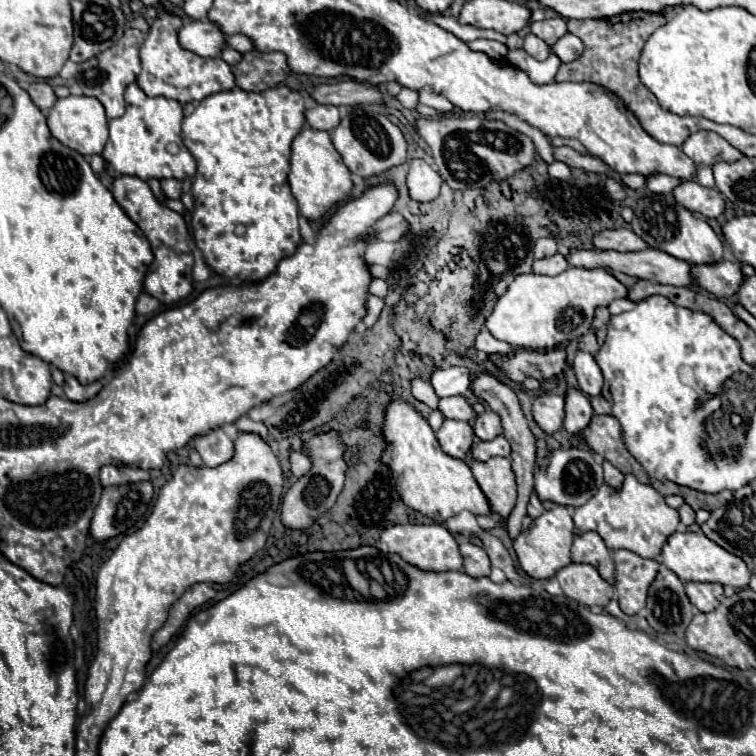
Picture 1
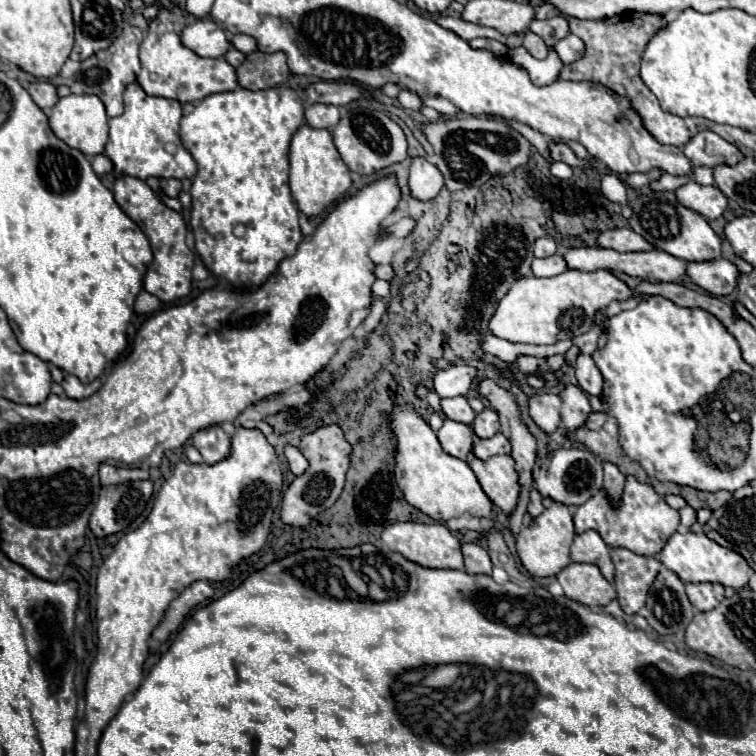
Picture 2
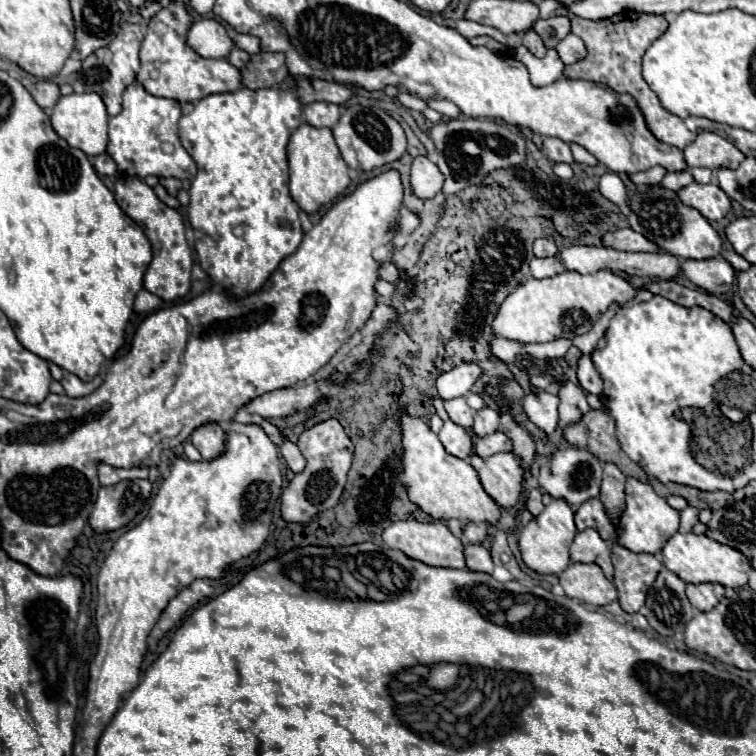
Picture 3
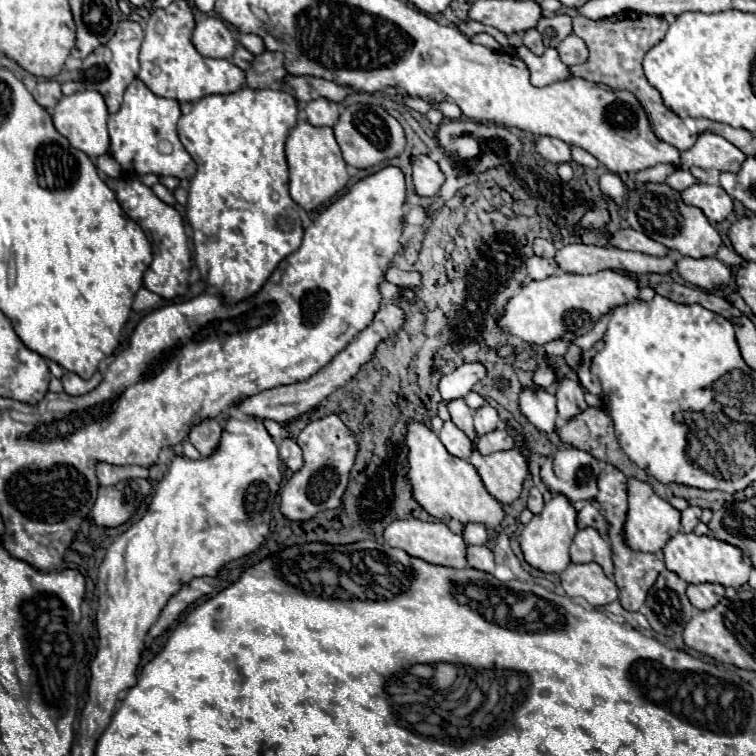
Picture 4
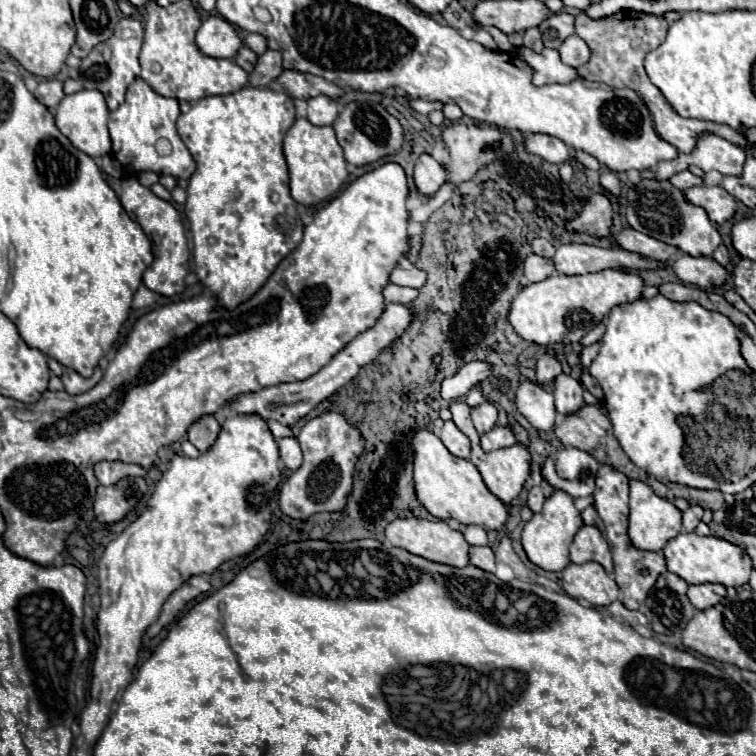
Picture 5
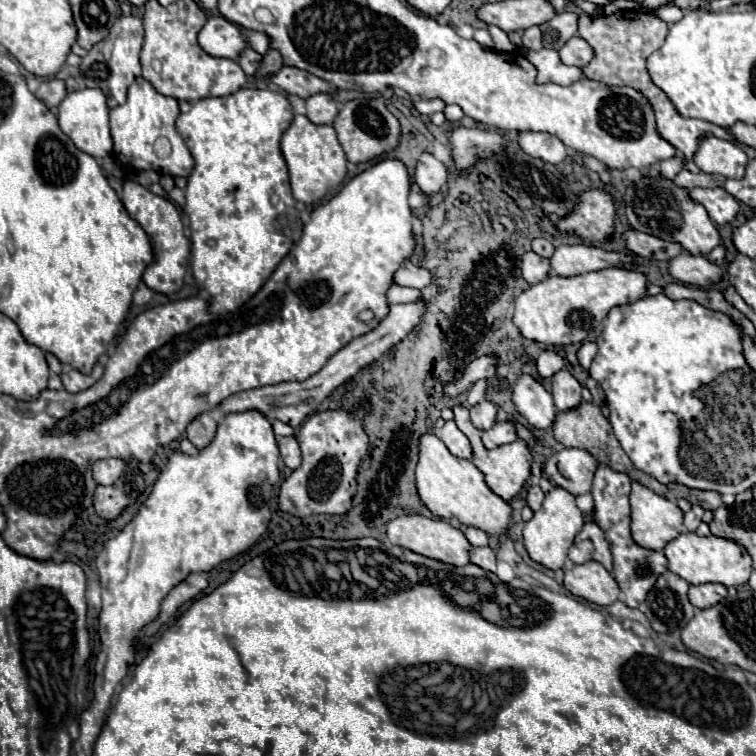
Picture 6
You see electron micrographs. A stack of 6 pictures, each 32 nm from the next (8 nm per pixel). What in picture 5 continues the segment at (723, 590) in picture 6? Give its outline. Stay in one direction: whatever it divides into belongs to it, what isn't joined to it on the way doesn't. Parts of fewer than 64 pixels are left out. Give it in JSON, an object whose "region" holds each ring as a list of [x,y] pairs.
{"region":[[[705,583],[698,586],[688,586],[688,598],[698,610],[706,610],[716,606],[727,595],[726,588],[721,584]]]}

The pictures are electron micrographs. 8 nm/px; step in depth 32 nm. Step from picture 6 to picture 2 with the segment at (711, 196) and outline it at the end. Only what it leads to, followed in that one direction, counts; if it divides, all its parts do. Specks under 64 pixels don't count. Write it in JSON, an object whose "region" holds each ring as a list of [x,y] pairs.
{"region":[[[694,180],[680,186],[674,194],[682,206],[702,214],[708,220],[720,218],[728,206],[728,198],[716,186],[700,186]]]}

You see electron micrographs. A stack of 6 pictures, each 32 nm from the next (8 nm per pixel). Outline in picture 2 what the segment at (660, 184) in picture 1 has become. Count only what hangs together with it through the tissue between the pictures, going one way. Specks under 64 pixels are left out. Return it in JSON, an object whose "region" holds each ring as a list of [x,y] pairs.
{"region":[[[662,174],[658,180],[650,182],[650,188],[654,192],[666,192],[666,190],[676,190],[680,184],[686,184],[690,180],[690,176],[668,176],[668,174]]]}

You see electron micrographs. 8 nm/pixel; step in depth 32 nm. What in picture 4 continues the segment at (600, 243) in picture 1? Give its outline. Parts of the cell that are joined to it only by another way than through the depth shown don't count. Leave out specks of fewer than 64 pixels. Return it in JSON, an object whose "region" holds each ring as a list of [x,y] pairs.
{"region":[[[632,228],[626,230],[618,230],[616,234],[608,234],[608,244],[620,250],[636,250],[642,254],[652,254],[652,256],[666,256],[670,254],[668,248],[664,248],[662,244],[656,244],[654,240],[650,240],[648,236],[644,236],[642,232],[636,232]]]}

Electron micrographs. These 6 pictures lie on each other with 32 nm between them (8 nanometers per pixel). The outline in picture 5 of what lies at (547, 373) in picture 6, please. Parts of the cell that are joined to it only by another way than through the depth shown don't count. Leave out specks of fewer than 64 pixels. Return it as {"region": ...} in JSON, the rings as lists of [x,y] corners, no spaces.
{"region":[[[542,354],[540,358],[538,358],[538,366],[536,366],[536,382],[538,384],[550,384],[558,374],[562,372],[562,368],[560,368],[560,362],[556,360],[556,356],[554,354]]]}

